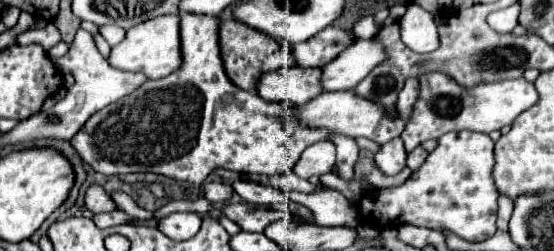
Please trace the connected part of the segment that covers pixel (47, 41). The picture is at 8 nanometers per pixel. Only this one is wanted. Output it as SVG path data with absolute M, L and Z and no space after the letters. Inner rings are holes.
M47 24L45 28L35 28L35 30L29 30L25 34L21 34L17 38L17 42L21 46L27 46L27 44L37 44L41 46L45 52L49 52L55 44L61 42L61 32L55 28L55 24Z

